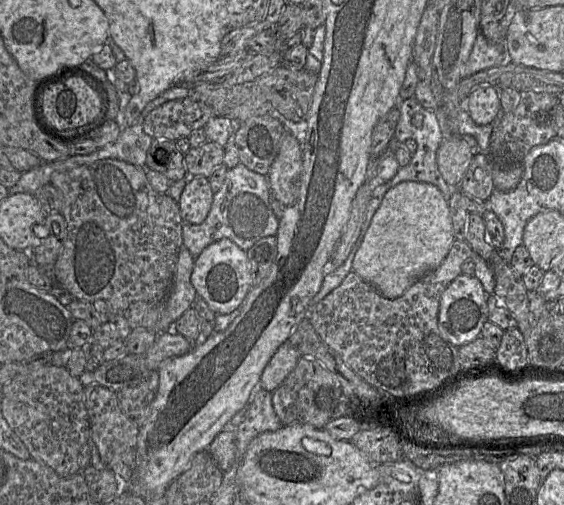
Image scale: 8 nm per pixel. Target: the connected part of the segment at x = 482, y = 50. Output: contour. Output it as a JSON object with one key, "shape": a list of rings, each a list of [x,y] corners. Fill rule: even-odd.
{"shape":[[[479,32],[473,44],[470,56],[463,70],[461,71],[461,78],[472,76],[482,70],[489,69],[492,67],[497,67],[507,62],[511,62],[511,61],[509,59],[508,52],[507,52],[506,37],[505,37],[505,48],[502,49],[490,43],[485,38],[485,36],[481,32]]]}

